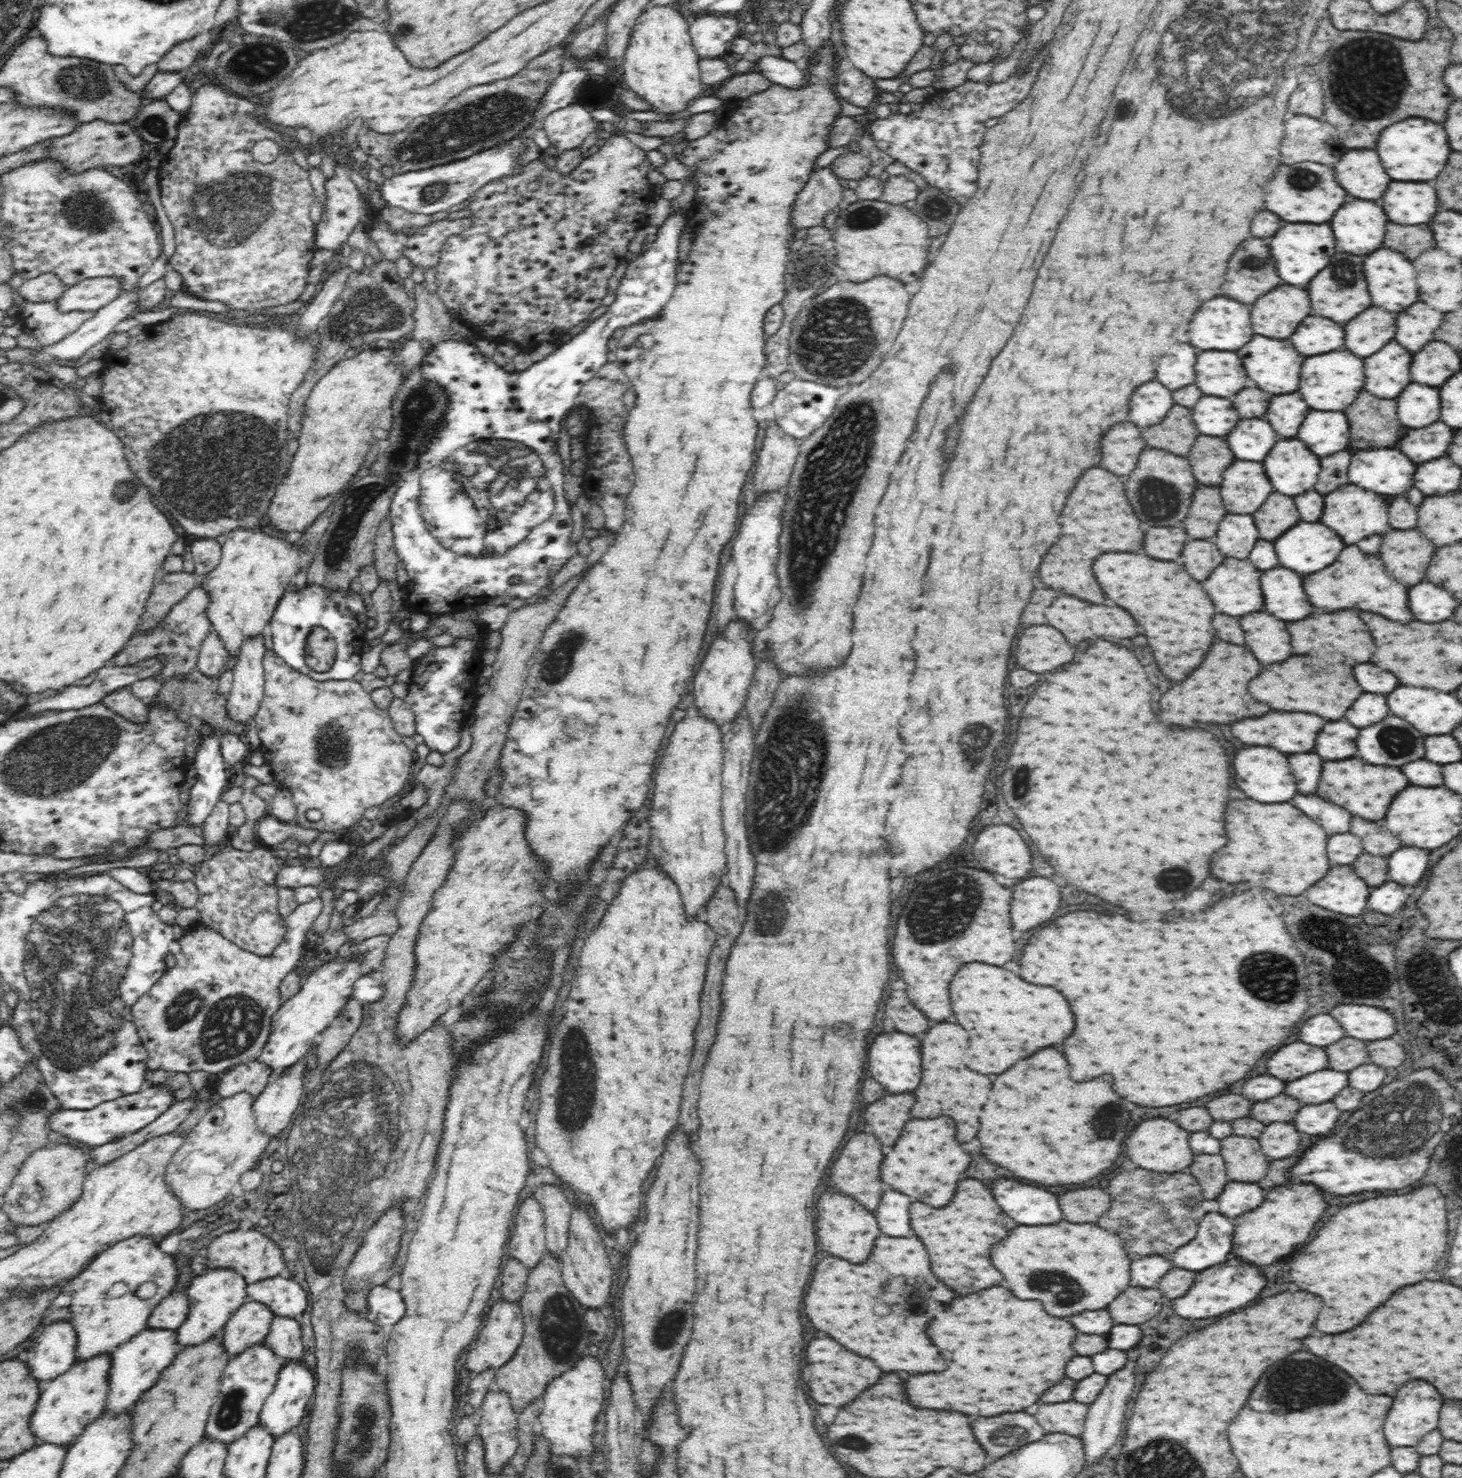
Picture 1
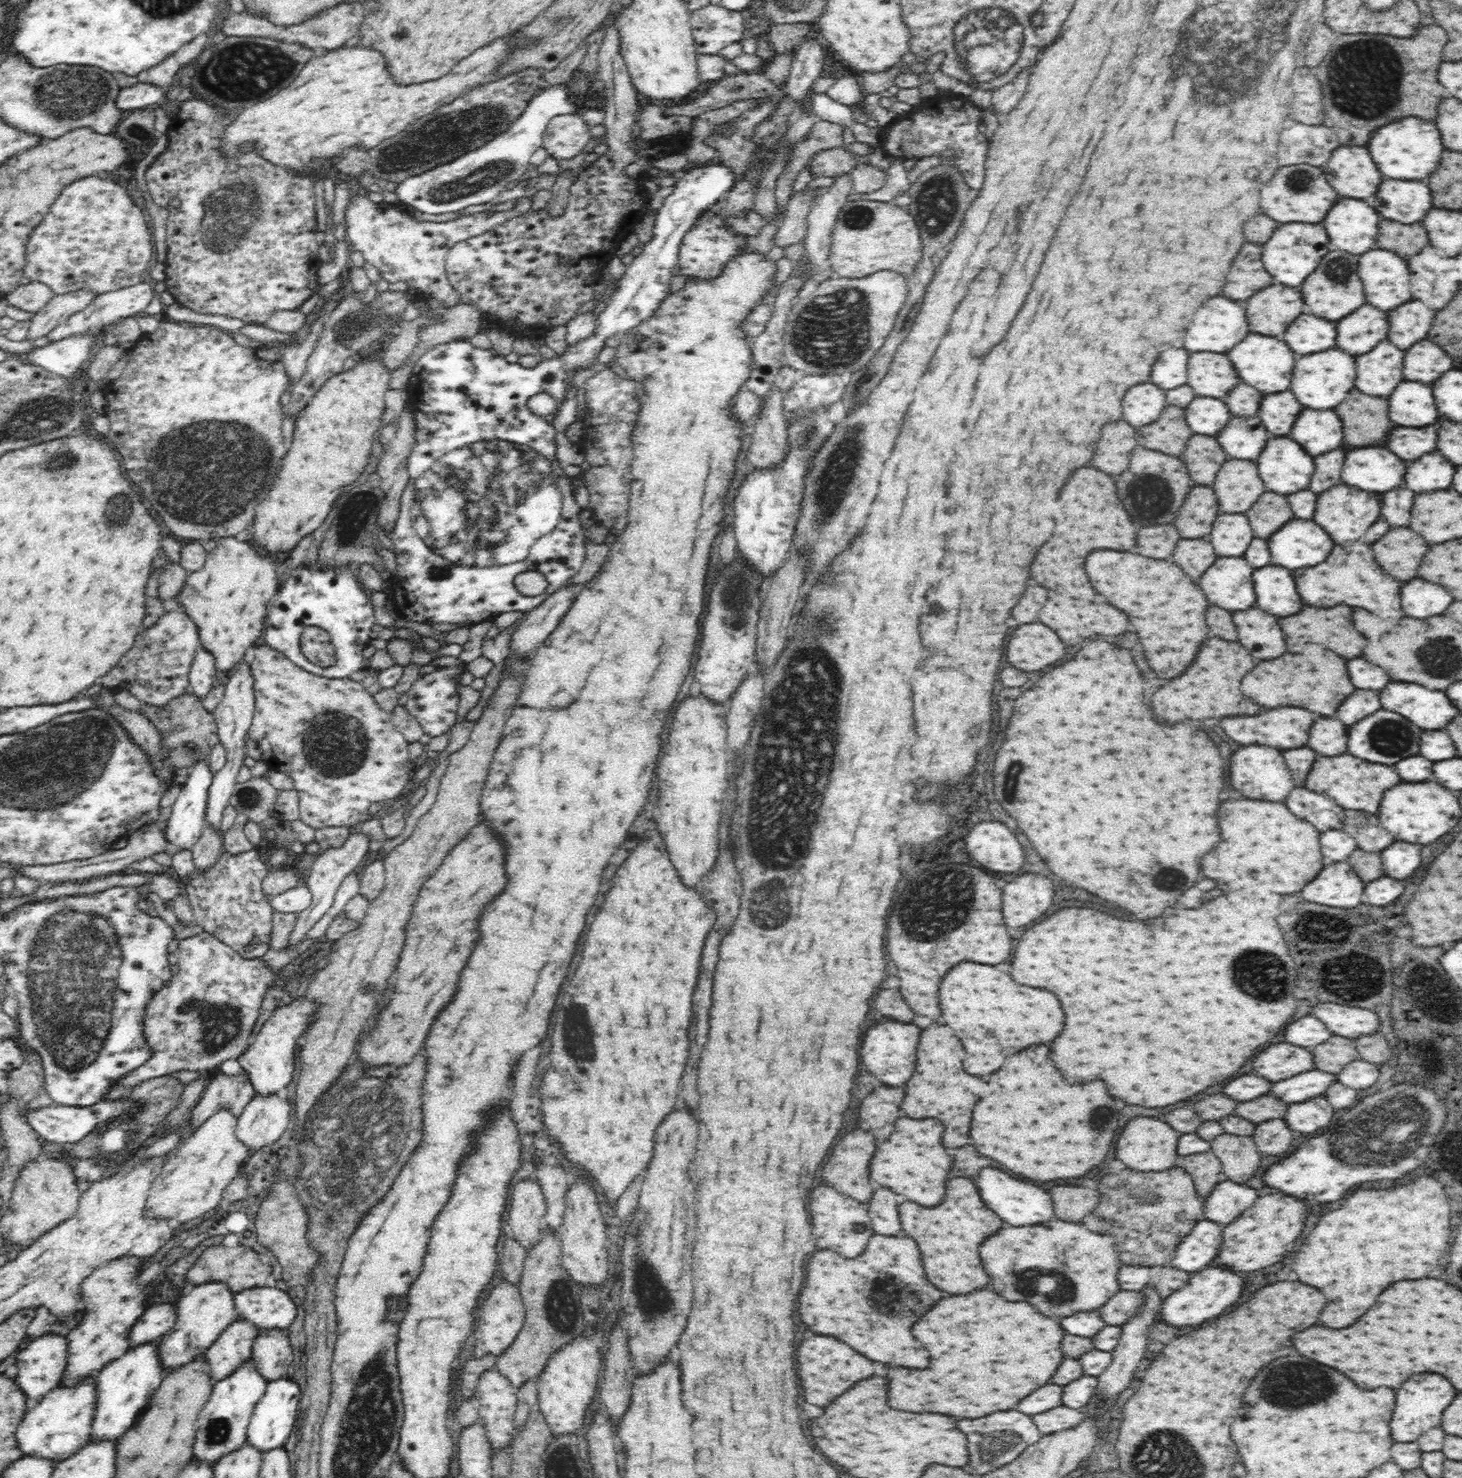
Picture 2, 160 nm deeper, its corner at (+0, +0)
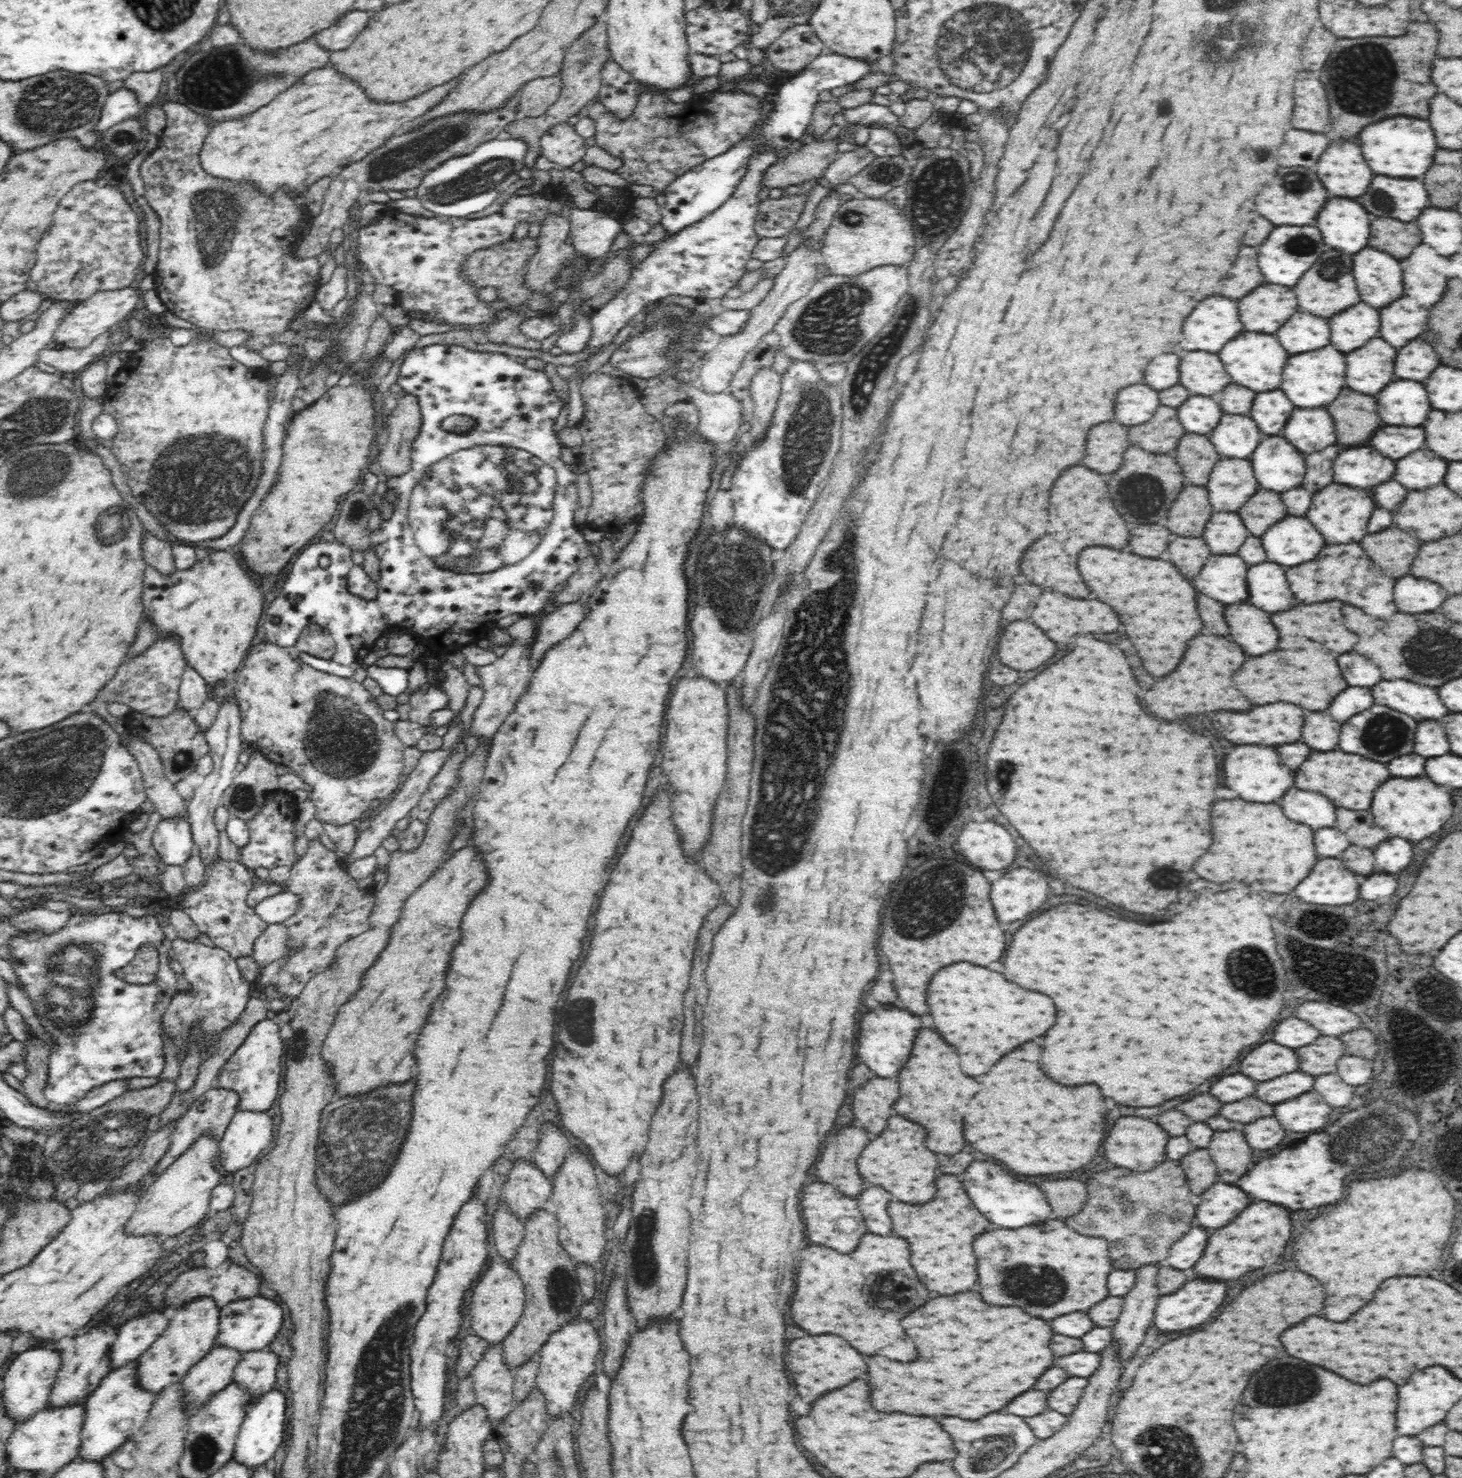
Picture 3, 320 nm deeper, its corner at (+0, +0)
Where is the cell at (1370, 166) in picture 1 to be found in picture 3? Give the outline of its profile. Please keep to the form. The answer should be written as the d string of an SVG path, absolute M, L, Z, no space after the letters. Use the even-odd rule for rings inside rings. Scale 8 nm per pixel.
M1348 140L1329 144L1315 168L1318 168L1316 172L1324 188L1332 196L1362 196L1374 178L1360 148Z

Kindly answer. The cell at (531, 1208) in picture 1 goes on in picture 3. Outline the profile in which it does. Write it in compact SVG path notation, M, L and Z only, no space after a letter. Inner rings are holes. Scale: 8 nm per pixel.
M518 1160L503 1186L502 1198L509 1211L525 1223L532 1214L544 1210L552 1187L550 1179L534 1162Z

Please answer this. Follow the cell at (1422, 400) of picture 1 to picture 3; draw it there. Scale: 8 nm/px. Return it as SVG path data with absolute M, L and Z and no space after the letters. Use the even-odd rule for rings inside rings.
M1396 380L1376 394L1378 414L1388 426L1422 426L1432 410L1420 382Z

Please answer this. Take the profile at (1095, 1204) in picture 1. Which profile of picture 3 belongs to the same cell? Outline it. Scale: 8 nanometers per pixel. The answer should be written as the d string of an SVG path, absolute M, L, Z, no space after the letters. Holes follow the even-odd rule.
M1070 1178L1040 1182L1038 1188L1046 1194L1046 1198L1048 1198L1048 1202L1050 1202L1056 1216L1072 1216L1072 1214L1076 1214L1084 1206L1084 1202L1088 1198L1084 1182L1070 1180Z

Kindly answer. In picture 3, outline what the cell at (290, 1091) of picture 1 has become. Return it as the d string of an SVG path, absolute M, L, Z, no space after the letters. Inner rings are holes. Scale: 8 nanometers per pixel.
M240 1110L228 1123L220 1142L220 1168L236 1173L259 1159L259 1154L270 1146L274 1123L271 1110L252 1112Z

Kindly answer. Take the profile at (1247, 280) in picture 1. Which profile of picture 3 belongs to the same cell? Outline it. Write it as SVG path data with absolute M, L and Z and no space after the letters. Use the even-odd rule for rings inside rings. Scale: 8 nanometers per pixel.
M1242 248L1238 264L1234 266L1234 276L1226 282L1222 296L1232 296L1232 300L1242 298L1246 292L1252 292L1256 286L1264 282L1258 262L1256 262L1258 250L1256 248Z

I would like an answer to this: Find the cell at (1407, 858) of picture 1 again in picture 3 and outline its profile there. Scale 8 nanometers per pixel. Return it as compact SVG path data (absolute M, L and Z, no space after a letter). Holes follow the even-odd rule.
M1390 838L1390 840L1384 840L1382 844L1378 844L1373 853L1376 860L1374 872L1400 872L1412 860L1412 844L1408 840L1402 840L1402 838Z

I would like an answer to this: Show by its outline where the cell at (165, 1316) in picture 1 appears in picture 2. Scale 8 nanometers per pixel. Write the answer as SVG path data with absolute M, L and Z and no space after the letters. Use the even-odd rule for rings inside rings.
M160 1303L151 1306L150 1310L145 1310L144 1316L140 1316L140 1320L131 1326L129 1347L156 1342L163 1334L170 1331L177 1317L175 1308L174 1303Z

